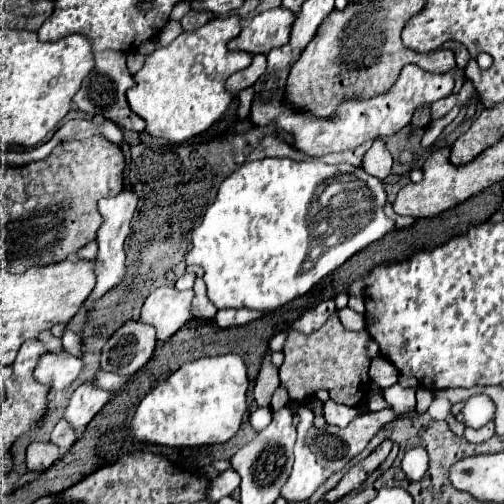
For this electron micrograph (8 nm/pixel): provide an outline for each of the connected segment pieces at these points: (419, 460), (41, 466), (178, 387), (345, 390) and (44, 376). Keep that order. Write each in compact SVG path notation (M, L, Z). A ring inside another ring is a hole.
M411 448L409 452L405 452L401 468L403 468L407 480L411 480L411 482L419 482L419 480L425 476L425 472L427 472L425 450L423 450L423 448Z
M35 442L27 448L27 470L47 470L59 458L59 448L51 442Z
M239 354L205 356L187 362L141 400L129 422L131 440L171 448L223 444L239 430L247 408L247 388L247 366Z
M333 314L317 332L313 332L311 336L305 336L297 330L289 330L287 334L287 354L285 360L279 368L279 378L281 378L281 386L287 388L289 398L295 402L303 402L309 396L313 396L317 390L327 390L331 400L335 400L337 404L345 404L345 406L357 406L365 396L367 396L367 386L369 386L369 364L371 358L367 354L367 344L369 344L371 336L365 330L359 332L351 332L345 330L337 318L337 314ZM317 346L329 346L329 354L319 358L325 360L325 364L319 366L307 366L307 362L311 362L311 352Z
M49 352L39 360L35 368L35 378L39 382L51 384L53 390L65 390L71 386L71 382L79 378L81 372L83 372L81 358L75 358L71 354L57 356L55 352Z

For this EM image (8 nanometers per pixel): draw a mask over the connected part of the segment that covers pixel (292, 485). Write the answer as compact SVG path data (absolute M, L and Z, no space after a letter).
M305 406L297 408L299 424L297 424L297 444L295 444L295 464L287 484L281 488L281 496L291 500L309 500L317 488L321 488L327 480L325 468L317 464L315 456L309 450L307 436L313 434L313 412Z

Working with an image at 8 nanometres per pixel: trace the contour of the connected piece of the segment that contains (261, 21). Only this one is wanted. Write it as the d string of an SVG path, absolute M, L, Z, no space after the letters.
M273 8L257 14L237 38L233 38L227 48L243 50L249 54L267 54L269 50L283 46L289 40L291 24L295 14L287 8Z

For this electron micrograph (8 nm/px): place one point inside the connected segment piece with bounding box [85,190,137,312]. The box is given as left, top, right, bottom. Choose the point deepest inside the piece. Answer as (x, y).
(117, 212)

